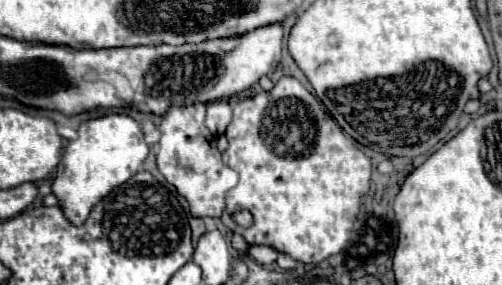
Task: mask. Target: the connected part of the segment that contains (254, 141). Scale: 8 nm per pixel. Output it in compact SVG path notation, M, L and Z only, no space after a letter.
M283 76L273 90L245 98L233 108L233 120L225 136L229 146L223 152L223 162L239 174L239 184L227 192L227 212L247 208L255 218L251 228L223 220L231 232L239 232L251 246L271 246L303 264L319 264L345 248L359 212L359 200L369 190L371 162L331 118L321 100L305 90L299 80Z

